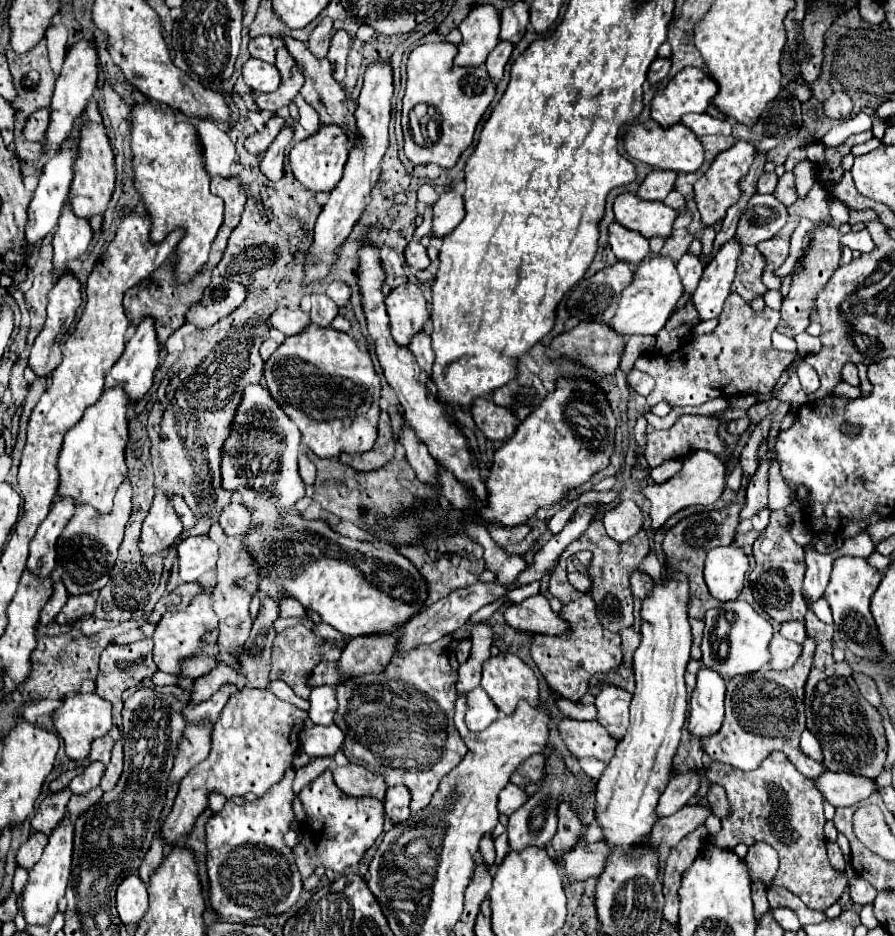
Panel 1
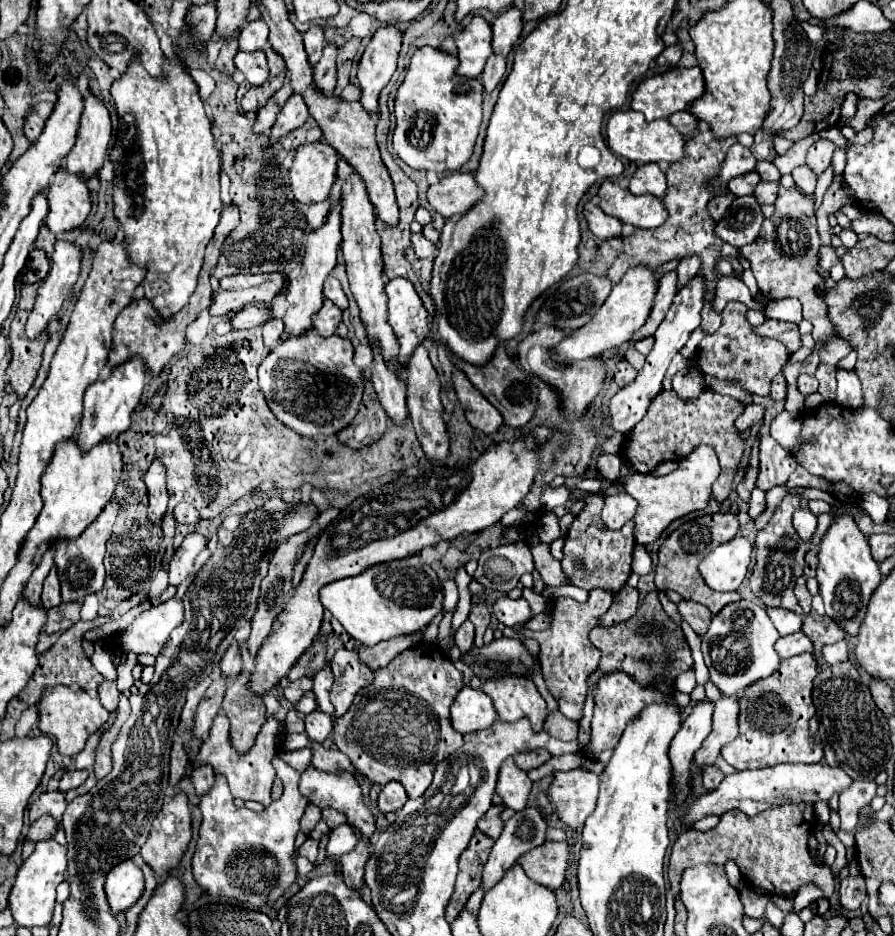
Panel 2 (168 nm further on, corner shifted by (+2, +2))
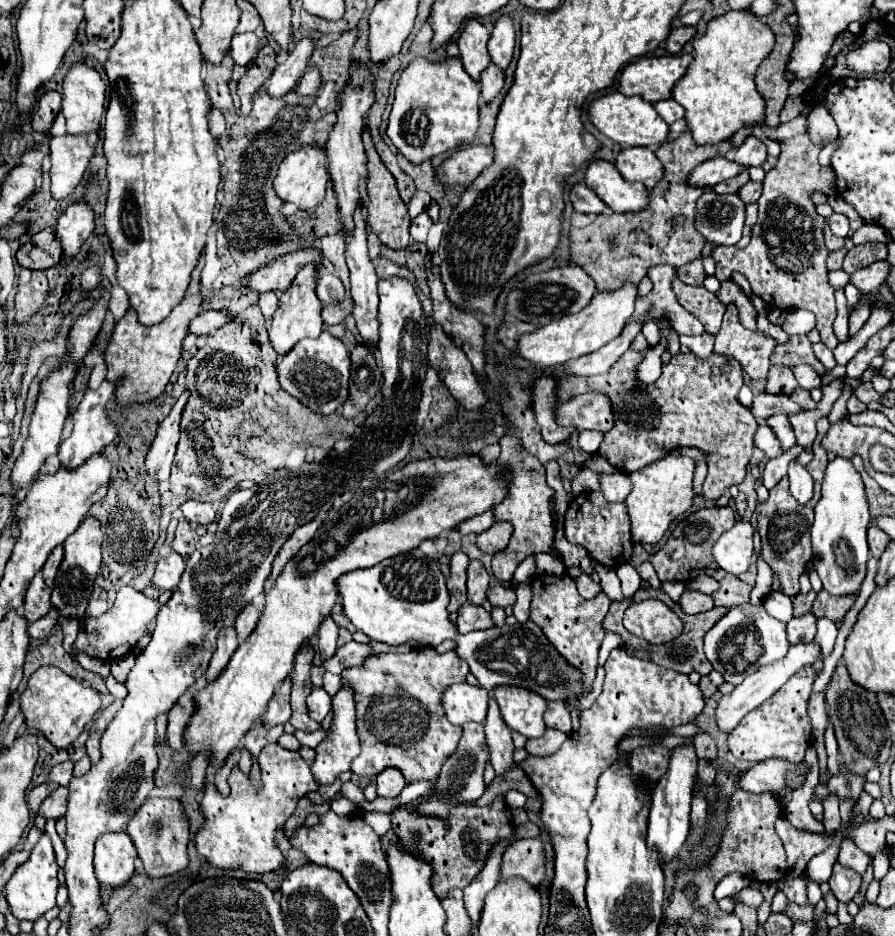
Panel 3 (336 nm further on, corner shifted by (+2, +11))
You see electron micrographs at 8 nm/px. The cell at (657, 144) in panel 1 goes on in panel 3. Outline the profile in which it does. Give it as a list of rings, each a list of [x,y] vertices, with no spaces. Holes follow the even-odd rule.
[[[618,91],[608,93],[600,99],[594,99],[590,105],[590,121],[610,139],[622,147],[660,147],[668,141],[670,127],[656,113],[650,103],[644,103],[640,97],[626,97]]]

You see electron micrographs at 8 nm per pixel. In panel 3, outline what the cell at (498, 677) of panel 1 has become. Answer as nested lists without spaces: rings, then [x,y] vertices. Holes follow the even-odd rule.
[[[500,685],[494,689],[494,699],[500,705],[500,713],[510,729],[522,733],[528,739],[540,737],[544,733],[544,697],[536,695],[534,691],[526,691],[524,687]]]

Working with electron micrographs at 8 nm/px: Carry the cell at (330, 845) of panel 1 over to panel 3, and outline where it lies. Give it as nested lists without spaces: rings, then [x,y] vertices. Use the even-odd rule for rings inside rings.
[[[342,683],[340,691],[332,697],[332,713],[334,713],[332,727],[328,729],[326,739],[316,747],[316,761],[310,767],[318,785],[334,783],[340,777],[340,773],[350,771],[352,761],[356,759],[356,755],[360,755],[360,741],[358,741],[356,723],[354,723],[354,719],[356,719],[354,717],[356,715],[356,711],[354,711],[354,691],[346,683]]]

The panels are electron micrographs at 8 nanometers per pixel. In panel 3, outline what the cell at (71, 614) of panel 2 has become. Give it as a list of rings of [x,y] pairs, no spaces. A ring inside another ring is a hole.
[[[52,607],[48,615],[44,615],[42,619],[38,619],[38,621],[34,621],[34,623],[30,623],[28,633],[30,633],[32,639],[44,639],[44,637],[48,637],[48,635],[52,633],[54,625],[58,625],[58,619],[60,619],[60,613],[56,613],[56,611],[58,611],[58,609]]]

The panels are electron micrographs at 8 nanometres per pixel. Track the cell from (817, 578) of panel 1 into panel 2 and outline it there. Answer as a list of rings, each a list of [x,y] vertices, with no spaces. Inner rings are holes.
[[[798,506],[796,512],[792,514],[792,522],[794,522],[794,528],[796,532],[800,534],[800,538],[804,542],[808,542],[816,530],[816,516],[810,512],[808,506]]]

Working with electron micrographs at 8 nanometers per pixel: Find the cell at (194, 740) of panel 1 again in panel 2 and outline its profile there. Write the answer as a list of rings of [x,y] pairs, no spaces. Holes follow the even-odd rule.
[[[216,676],[214,682],[208,686],[208,690],[198,706],[198,712],[196,712],[196,724],[194,724],[196,738],[206,738],[216,714],[220,712],[226,686],[228,686],[228,680],[224,680],[224,676]]]

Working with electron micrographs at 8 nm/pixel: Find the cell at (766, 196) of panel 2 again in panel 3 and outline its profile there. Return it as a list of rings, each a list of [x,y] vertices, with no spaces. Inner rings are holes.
[[[748,181],[744,187],[740,187],[738,195],[744,199],[744,203],[758,201],[758,197],[762,195],[762,183],[758,183],[758,181]]]

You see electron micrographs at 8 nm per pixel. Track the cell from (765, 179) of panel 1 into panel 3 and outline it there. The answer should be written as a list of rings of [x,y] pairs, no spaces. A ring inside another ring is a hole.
[[[716,157],[716,159],[708,159],[700,167],[696,167],[696,171],[692,171],[692,175],[688,177],[688,183],[696,185],[696,187],[698,185],[700,187],[714,187],[716,183],[736,177],[744,169],[746,167],[740,163],[728,161],[726,157]]]

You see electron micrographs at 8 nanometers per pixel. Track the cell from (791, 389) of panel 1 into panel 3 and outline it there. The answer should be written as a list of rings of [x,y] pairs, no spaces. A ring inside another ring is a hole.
[[[814,343],[814,345],[812,345],[812,349],[814,349],[814,353],[816,353],[818,361],[820,361],[824,367],[834,367],[834,365],[836,365],[832,351],[828,351],[822,343]]]

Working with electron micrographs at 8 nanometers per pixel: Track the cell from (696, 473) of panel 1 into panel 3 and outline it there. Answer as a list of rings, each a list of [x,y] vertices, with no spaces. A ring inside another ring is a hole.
[[[664,457],[640,471],[628,473],[634,489],[626,499],[628,515],[632,521],[632,541],[640,545],[654,545],[662,539],[672,519],[682,515],[692,507],[692,501],[696,497],[694,493],[694,471],[696,461],[690,457]]]

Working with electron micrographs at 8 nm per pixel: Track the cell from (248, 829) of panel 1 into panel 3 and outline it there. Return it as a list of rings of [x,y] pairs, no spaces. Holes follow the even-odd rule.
[[[278,743],[266,745],[258,757],[262,769],[262,789],[254,789],[248,775],[234,769],[228,777],[230,795],[224,797],[212,779],[206,779],[202,789],[200,811],[204,815],[204,825],[196,831],[194,843],[198,853],[218,869],[242,869],[246,875],[266,875],[274,873],[284,865],[284,855],[276,845],[276,833],[292,817],[298,801],[310,791],[318,789],[312,779],[308,763],[300,753],[286,751]]]

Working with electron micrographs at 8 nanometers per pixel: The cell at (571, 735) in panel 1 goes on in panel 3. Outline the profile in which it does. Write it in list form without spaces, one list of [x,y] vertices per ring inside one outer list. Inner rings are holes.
[[[548,701],[548,709],[544,713],[544,723],[546,727],[570,733],[570,715],[568,709],[562,701]]]

